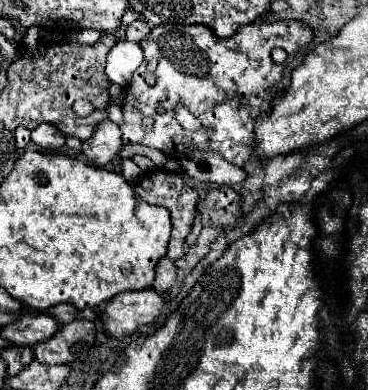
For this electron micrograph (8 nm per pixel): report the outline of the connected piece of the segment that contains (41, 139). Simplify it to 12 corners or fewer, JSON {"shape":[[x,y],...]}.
{"shape":[[52,124],[32,130],[32,142],[40,150],[64,146],[64,134]]}

